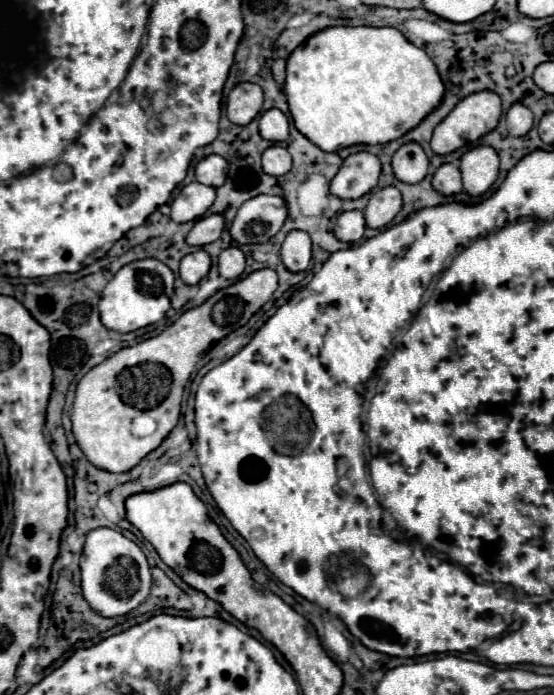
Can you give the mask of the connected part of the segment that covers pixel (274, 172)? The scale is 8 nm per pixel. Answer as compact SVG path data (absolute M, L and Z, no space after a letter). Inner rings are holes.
M271 146L263 152L263 170L271 176L283 176L291 170L291 154L283 146Z

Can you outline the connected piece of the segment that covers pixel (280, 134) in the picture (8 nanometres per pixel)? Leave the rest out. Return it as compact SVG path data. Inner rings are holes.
M267 110L259 118L261 138L271 142L283 142L289 136L289 120L281 110Z

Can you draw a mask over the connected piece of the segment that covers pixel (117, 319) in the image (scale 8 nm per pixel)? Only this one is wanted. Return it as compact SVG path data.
M155 258L137 260L123 266L101 292L99 312L101 312L101 322L105 324L105 328L117 330L117 332L133 332L137 328L143 328L161 320L165 312L171 308L171 302L165 294L161 272L165 272L163 262Z

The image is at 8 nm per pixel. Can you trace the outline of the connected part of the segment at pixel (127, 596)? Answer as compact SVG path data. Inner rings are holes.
M97 528L87 534L81 556L81 590L87 604L103 618L125 616L135 610L151 590L151 570L141 548L111 528Z

